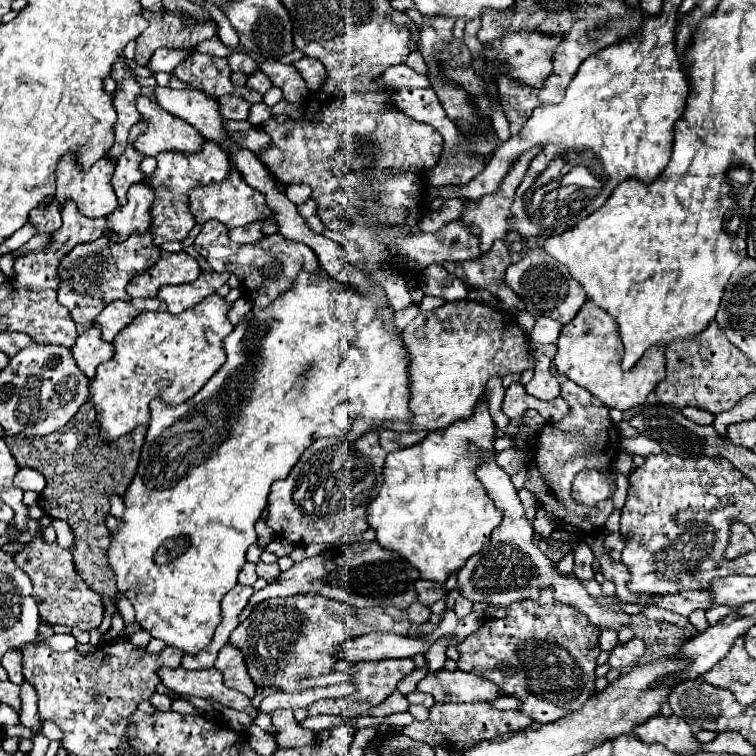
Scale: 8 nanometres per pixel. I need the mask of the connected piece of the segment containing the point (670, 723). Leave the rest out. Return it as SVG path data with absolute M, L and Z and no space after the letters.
M651 716L647 722L633 728L633 736L647 744L663 744L673 752L693 752L699 750L701 744L695 740L689 724L679 716Z

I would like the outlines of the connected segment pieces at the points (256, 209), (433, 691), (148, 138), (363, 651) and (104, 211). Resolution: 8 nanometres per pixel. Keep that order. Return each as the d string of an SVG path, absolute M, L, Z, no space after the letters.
M231 166L229 176L225 180L189 190L189 212L193 214L197 224L203 224L207 220L217 220L217 222L221 222L223 226L229 226L229 228L245 226L249 222L267 220L267 218L273 216L273 210L267 206L265 196L259 190L251 188L243 180L243 176L235 170L235 166Z
M461 670L431 672L417 684L417 690L431 694L435 702L493 702L499 698L493 682Z
M139 94L137 110L147 122L147 130L135 140L135 148L143 156L157 156L161 150L197 152L201 150L203 136L189 122L169 114L155 100Z
M371 632L345 640L337 648L337 658L347 662L383 660L383 658L413 658L419 652L427 652L429 646L421 638L409 638L389 632Z
M67 154L65 158L61 158L61 162L57 164L57 190L55 190L55 200L59 206L63 206L65 202L75 202L77 210L81 214L85 214L87 218L105 218L109 216L115 208L117 208L117 196L113 194L113 186L111 186L111 176L113 176L113 168L115 164L109 160L97 160L89 172L83 172L73 154Z

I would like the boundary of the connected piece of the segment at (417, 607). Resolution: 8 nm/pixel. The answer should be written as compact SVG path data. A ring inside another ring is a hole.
M413 602L413 606L409 606L407 614L409 614L413 624L425 624L431 616L431 610L429 610L429 606L425 606L421 602Z

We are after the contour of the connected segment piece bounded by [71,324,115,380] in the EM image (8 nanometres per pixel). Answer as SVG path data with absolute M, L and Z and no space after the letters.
M93 324L85 334L81 334L77 338L75 346L71 348L71 354L73 354L73 360L79 366L79 370L89 380L93 380L95 378L95 368L101 362L111 360L113 354L115 354L115 350L113 350L113 344L111 342L101 340L101 332Z

